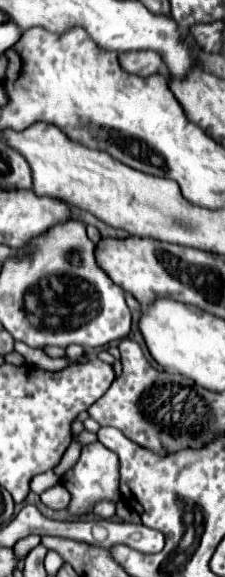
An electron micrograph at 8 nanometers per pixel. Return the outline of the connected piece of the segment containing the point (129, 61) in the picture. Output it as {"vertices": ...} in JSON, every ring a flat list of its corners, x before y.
{"vertices":[[134,52,134,54,120,54,120,64,126,72,138,76,150,76,162,68,162,58,154,52]]}

